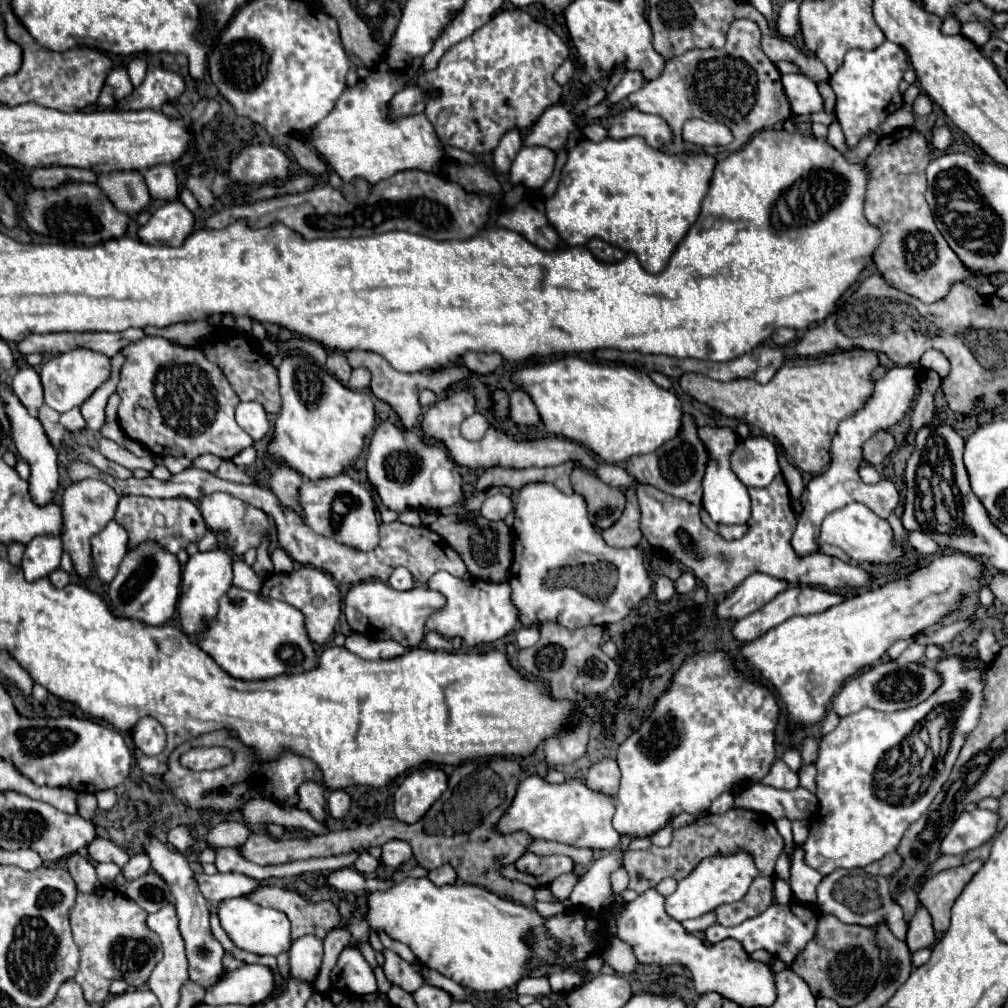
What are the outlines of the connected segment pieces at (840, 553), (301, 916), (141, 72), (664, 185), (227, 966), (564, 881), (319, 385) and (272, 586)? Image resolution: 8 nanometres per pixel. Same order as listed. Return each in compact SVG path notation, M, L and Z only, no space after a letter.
M853 502L825 516L819 536L819 550L827 556L839 558L847 564L861 562L897 562L903 558L903 550L893 544L893 530L887 520L873 514L865 504Z
M263 884L261 888L257 888L257 892L251 892L245 898L253 900L255 904L285 912L287 918L291 920L293 940L305 934L315 934L317 938L325 938L325 934L331 928L337 928L341 924L341 914L337 912L337 906L333 902L311 904L297 892L287 888L275 888Z
M133 58L133 60L129 62L127 70L129 70L129 78L131 78L133 86L137 88L137 86L143 82L143 78L145 78L145 62L135 62L135 58Z
M639 136L623 140L605 138L601 142L581 140L575 148L569 150L559 188L545 204L547 220L569 246L585 246L591 238L601 238L613 246L617 244L625 252L633 252L647 272L657 274L667 266L677 244L685 238L685 232L695 224L715 166L717 158L713 156L665 154L651 148Z
M225 952L225 956L223 956L223 974L229 974L229 972L241 968L241 966L245 966L245 962L237 960L237 958L233 956L233 952Z
M565 874L565 876L559 876L559 878L549 886L549 890L551 890L551 894L553 894L557 900L567 900L569 894L571 894L571 890L573 890L573 886L575 886L575 882L577 882L577 876L575 876L575 874Z
M287 354L283 358L279 382L283 408L275 422L275 438L269 444L269 452L309 480L341 474L361 454L365 436L373 430L375 410L371 398L343 386L305 354Z
M303 566L299 570L293 570L289 574L271 574L265 578L263 582L263 596L267 598L275 598L275 600L283 600L291 606L295 606L297 610L301 610L301 614L305 616L305 628L309 634L309 640L313 644L325 644L325 640L333 634L335 624L339 622L341 616L341 596L339 596L339 588L333 584L333 580L313 568L313 566Z

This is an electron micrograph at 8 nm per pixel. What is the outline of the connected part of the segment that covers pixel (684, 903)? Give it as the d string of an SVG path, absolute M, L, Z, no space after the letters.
M747 852L705 858L687 878L679 882L677 890L665 898L665 912L677 922L683 922L687 918L699 918L721 904L741 900L755 876L757 876L757 868Z

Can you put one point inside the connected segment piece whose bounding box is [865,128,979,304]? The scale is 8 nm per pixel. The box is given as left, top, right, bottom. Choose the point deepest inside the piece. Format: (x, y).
(913, 256)

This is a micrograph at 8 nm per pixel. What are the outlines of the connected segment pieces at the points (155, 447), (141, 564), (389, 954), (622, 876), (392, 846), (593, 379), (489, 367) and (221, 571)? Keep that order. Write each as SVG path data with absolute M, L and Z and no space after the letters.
M145 336L145 340L137 340L125 346L121 354L125 356L125 364L121 368L121 380L117 386L117 394L121 396L119 426L127 438L141 442L155 456L173 454L185 456L189 460L201 454L215 454L223 460L229 460L253 444L253 438L235 422L239 396L231 388L223 370L209 362L199 348L181 346L159 336Z
M147 540L137 548L129 548L119 566L117 576L109 584L109 598L113 612L117 616L141 620L149 626L161 626L175 612L175 604L179 598L179 582L181 582L181 564L177 562L175 554L165 552L165 548L161 548L153 540Z
M385 950L383 956L385 956L383 970L391 984L397 984L407 992L415 992L425 982L425 978L423 978L425 968L419 960L407 962L401 956L397 956L393 950Z
M619 868L617 872L613 872L611 884L613 884L615 894L619 894L619 892L623 892L623 890L627 888L627 884L629 884L629 874L625 872L625 868Z
M389 840L381 846L381 864L389 868L399 868L413 856L409 844L403 840Z
M565 356L547 364L521 368L513 374L513 382L531 396L547 432L561 434L569 440L589 446L599 458L603 458L609 464L625 462L631 456L655 452L661 444L665 444L665 440L671 440L681 430L683 410L679 398L671 390L657 386L647 374L637 372L631 366L585 362L577 356Z
M467 352L463 354L463 362L465 366L475 372L475 374L481 374L481 376L489 376L493 374L495 368L501 366L501 356L499 354L477 354L477 352Z
M213 548L207 552L197 552L189 556L187 564L183 566L183 588L179 600L179 618L183 630L187 634L195 634L203 630L203 618L213 618L217 614L219 598L229 590L233 578L233 556L225 548Z

